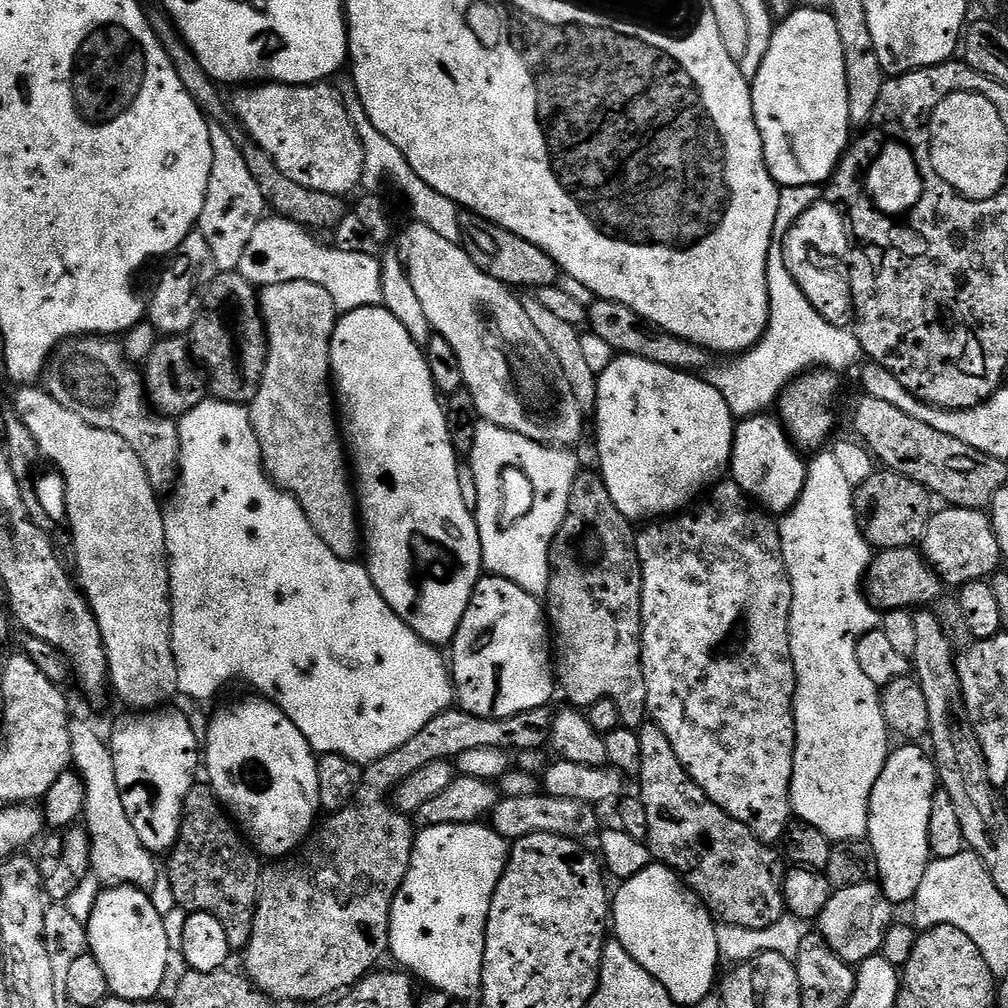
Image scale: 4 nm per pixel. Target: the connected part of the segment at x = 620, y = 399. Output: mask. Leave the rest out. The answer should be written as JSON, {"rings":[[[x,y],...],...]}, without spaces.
{"rings":[[[617,355],[605,366],[604,372],[599,373],[596,381],[596,448],[600,451],[600,465],[598,471],[604,477],[606,490],[610,490],[610,498],[614,498],[614,506],[626,517],[629,522],[652,522],[657,518],[668,518],[681,510],[687,509],[697,499],[696,495],[705,488],[713,485],[725,475],[726,469],[732,463],[732,437],[734,435],[734,417],[730,406],[714,386],[704,378],[690,372],[681,372],[678,368],[667,368],[658,362],[650,362],[641,356]]]}

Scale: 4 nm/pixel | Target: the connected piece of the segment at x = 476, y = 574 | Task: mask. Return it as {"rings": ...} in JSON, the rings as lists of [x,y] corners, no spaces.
{"rings":[[[379,307],[360,308],[355,309],[352,312],[343,313],[336,321],[336,329],[332,335],[332,378],[334,381],[334,400],[338,405],[338,423],[342,429],[342,439],[346,445],[347,455],[350,457],[351,467],[354,469],[354,491],[358,497],[358,516],[362,521],[362,548],[366,553],[368,551],[368,560],[366,559],[366,567],[370,578],[374,582],[374,586],[378,590],[378,594],[382,594],[384,601],[392,607],[394,614],[398,614],[402,618],[402,622],[406,622],[406,626],[410,626],[410,630],[414,630],[421,638],[426,641],[427,644],[433,646],[451,645],[453,638],[456,636],[458,626],[462,622],[462,618],[466,614],[466,606],[470,606],[470,598],[474,594],[474,586],[482,575],[482,569],[484,567],[484,559],[482,558],[482,546],[480,545],[480,535],[478,534],[478,526],[476,525],[476,518],[473,509],[470,507],[470,500],[464,497],[464,488],[460,485],[460,468],[456,465],[458,461],[458,453],[454,450],[454,446],[450,442],[450,434],[448,433],[448,427],[446,426],[446,414],[444,413],[444,404],[441,397],[438,395],[438,389],[436,384],[432,380],[432,371],[428,365],[428,357],[425,349],[421,345],[414,342],[414,338],[410,338],[410,334],[406,330],[406,326],[402,326],[402,322],[398,322],[398,318],[394,318],[394,314],[390,314],[388,309]]]}

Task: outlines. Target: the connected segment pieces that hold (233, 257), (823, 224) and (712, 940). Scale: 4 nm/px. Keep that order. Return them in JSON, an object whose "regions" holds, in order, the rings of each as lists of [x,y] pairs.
{"regions":[[[[214,122],[208,127],[212,154],[210,180],[196,227],[209,243],[219,273],[237,271],[256,225],[265,219],[268,210],[265,196],[250,173],[250,168],[242,157],[241,148],[234,142],[232,132],[224,126],[223,123]]],[[[815,203],[807,214],[792,225],[784,240],[784,254],[794,282],[821,316],[828,318],[831,317],[832,308],[837,308],[840,312],[852,308],[854,284],[851,279],[847,280],[848,268],[844,265],[848,260],[848,228],[844,225],[845,217],[835,203],[823,204]]],[[[659,862],[649,864],[646,870],[634,874],[619,887],[617,892],[615,889],[610,904],[610,920],[614,928],[616,924],[615,939],[620,940],[624,949],[668,991],[676,1005],[698,1006],[703,1000],[709,999],[718,980],[716,967],[722,964],[722,957],[714,917],[704,907],[699,896],[671,868]]]]}

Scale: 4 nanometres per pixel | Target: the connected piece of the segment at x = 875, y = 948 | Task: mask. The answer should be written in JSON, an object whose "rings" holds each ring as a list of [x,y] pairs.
{"rings":[[[865,882],[838,888],[820,911],[818,931],[834,954],[841,956],[847,964],[860,966],[871,961],[881,951],[884,936],[894,923],[892,911],[894,905],[883,893],[879,883]]]}

